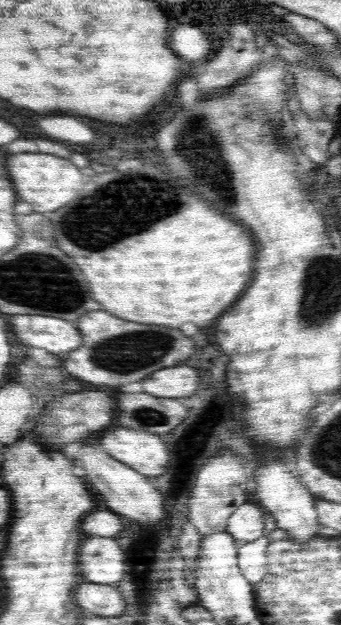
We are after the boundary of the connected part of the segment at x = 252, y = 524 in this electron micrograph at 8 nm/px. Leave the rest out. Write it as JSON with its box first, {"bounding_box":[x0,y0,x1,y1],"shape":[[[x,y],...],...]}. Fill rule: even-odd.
{"bounding_box":[226,501,266,541],"shape":[[[253,501],[241,505],[235,510],[235,513],[227,519],[226,530],[235,539],[241,541],[255,541],[263,537],[265,531],[266,511],[263,507]]]}

